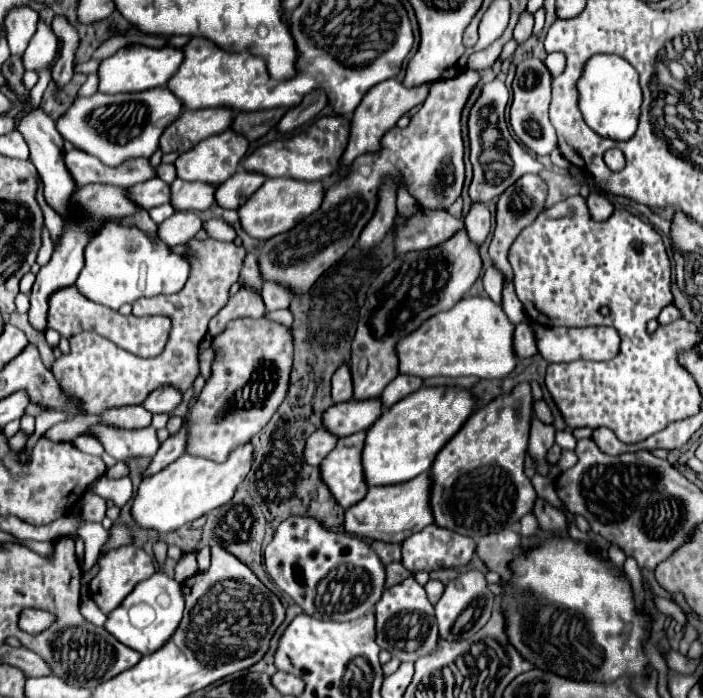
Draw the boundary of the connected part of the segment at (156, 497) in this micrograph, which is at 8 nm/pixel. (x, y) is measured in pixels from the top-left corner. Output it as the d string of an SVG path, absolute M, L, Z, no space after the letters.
M251 444L235 448L227 462L223 464L185 454L139 484L131 504L131 516L135 524L143 530L155 530L159 534L175 532L181 526L187 526L193 520L209 514L213 508L219 508L221 504L229 502L229 498L233 498L235 494L235 488L249 474L251 464L253 464Z

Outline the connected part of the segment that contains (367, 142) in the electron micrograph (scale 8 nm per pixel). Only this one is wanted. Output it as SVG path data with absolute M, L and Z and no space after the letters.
M389 78L381 84L375 84L367 94L365 100L361 100L357 112L353 112L351 116L351 124L349 124L349 142L343 154L343 172L347 172L349 164L361 156L361 154L369 154L369 152L379 152L381 150L381 138L395 126L395 122L407 114L411 108L419 106L425 102L425 96L429 94L429 84L421 84L417 88L405 88L401 82L397 82L395 78Z

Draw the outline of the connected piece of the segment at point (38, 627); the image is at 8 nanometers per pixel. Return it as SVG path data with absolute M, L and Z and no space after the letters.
M27 609L21 613L18 624L21 630L27 630L27 633L33 632L33 634L37 634L37 632L49 628L53 620L55 620L55 618L53 618L49 612Z

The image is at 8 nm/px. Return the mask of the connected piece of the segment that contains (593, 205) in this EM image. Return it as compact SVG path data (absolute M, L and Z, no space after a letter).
M597 192L589 194L587 208L589 208L589 214L593 216L593 220L607 220L613 214L613 204L605 196L601 196Z

